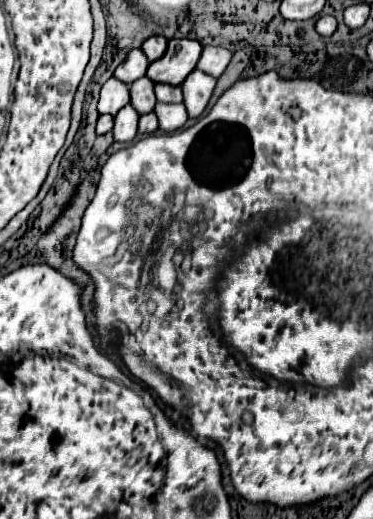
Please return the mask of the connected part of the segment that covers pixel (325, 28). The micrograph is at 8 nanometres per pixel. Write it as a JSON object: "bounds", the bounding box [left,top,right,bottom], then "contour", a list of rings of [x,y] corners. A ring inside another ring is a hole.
{"bounds":[316,16,338,36],"contour":[[[322,16],[318,22],[316,22],[316,32],[322,34],[322,36],[332,36],[334,30],[336,30],[338,22],[334,16]]]}

